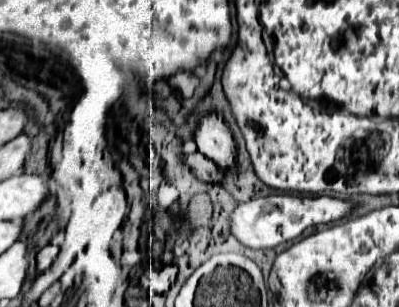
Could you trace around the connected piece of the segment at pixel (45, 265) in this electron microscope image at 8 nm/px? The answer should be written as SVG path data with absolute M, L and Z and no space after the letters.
M46 246L46 248L42 248L38 252L38 256L36 256L38 270L40 272L46 272L54 264L54 260L58 258L58 254L60 254L60 246Z

